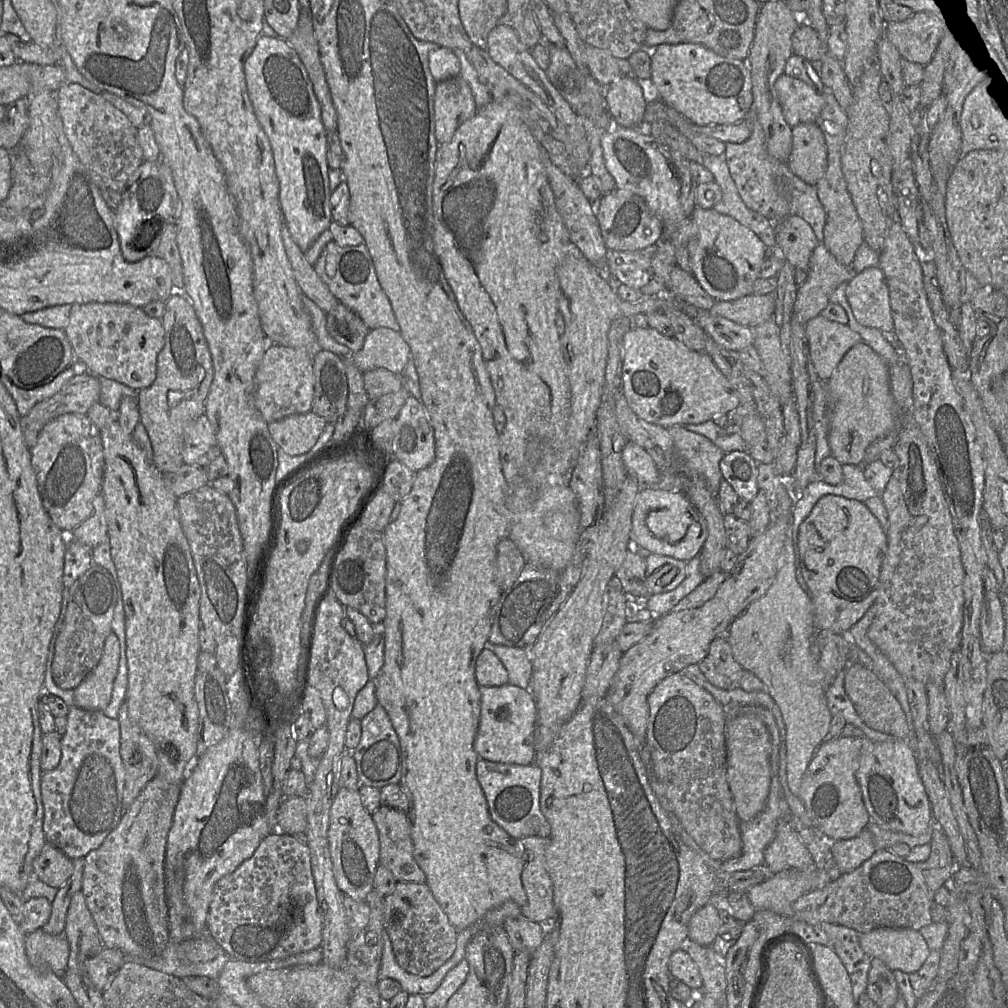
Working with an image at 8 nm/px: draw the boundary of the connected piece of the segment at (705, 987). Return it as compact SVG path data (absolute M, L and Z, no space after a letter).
M687 942L684 949L695 962L702 977L702 992L712 996L725 1007L726 974L724 961L715 955L712 947Z

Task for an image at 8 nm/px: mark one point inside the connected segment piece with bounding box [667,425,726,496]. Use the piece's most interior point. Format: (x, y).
(697, 450)

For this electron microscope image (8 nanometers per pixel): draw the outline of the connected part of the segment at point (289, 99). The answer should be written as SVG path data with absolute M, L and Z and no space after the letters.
M261 35L244 64L247 91L255 116L264 130L272 151L275 172L279 181L279 201L287 229L302 252L332 222L327 163L327 132L321 120L321 109L307 71L296 51L280 37Z

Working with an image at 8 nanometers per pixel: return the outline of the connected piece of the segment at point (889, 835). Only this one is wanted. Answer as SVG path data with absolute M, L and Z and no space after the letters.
M933 819L926 832L917 836L906 834L903 832L883 829L879 825L871 821L867 824L866 828L868 828L868 830L873 835L876 850L884 850L890 848L892 845L899 843L907 844L910 849L916 846L929 844L936 827L938 827L938 824Z

